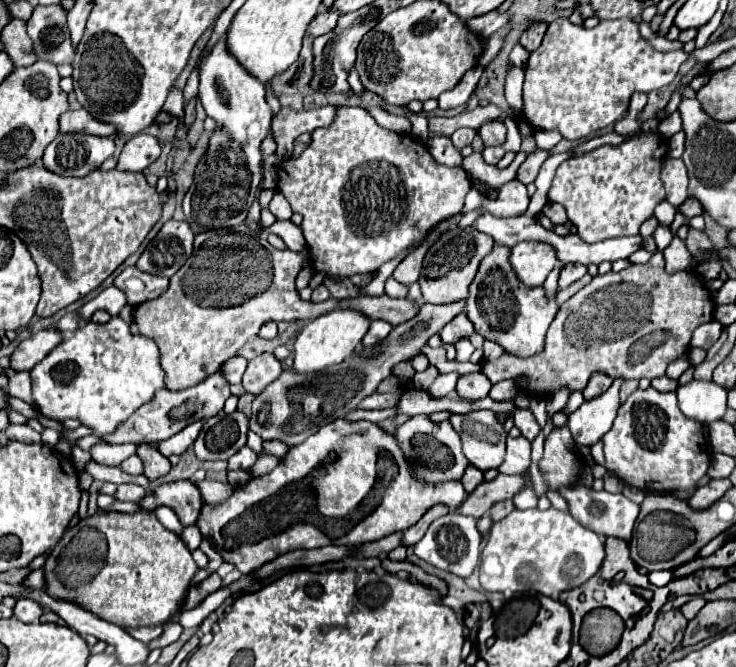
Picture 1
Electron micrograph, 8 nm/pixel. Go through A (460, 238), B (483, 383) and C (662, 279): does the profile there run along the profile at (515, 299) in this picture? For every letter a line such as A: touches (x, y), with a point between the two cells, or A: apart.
A: touches (477, 270)
B: apart
C: touches (544, 341)

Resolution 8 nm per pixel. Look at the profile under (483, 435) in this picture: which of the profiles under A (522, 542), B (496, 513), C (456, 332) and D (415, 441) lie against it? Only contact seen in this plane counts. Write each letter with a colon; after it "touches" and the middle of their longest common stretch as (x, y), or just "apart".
A: apart
B: apart
C: apart
D: touches (460, 441)

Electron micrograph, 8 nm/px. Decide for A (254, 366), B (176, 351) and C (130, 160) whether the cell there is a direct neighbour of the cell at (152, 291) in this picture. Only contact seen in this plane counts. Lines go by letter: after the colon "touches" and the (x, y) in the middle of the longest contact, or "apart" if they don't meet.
A: apart
B: touches (154, 298)
C: apart

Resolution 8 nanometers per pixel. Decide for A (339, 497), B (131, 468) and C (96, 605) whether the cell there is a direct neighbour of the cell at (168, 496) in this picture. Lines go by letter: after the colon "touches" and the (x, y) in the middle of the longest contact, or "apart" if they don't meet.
A: touches (200, 513)
B: apart
C: touches (148, 510)

